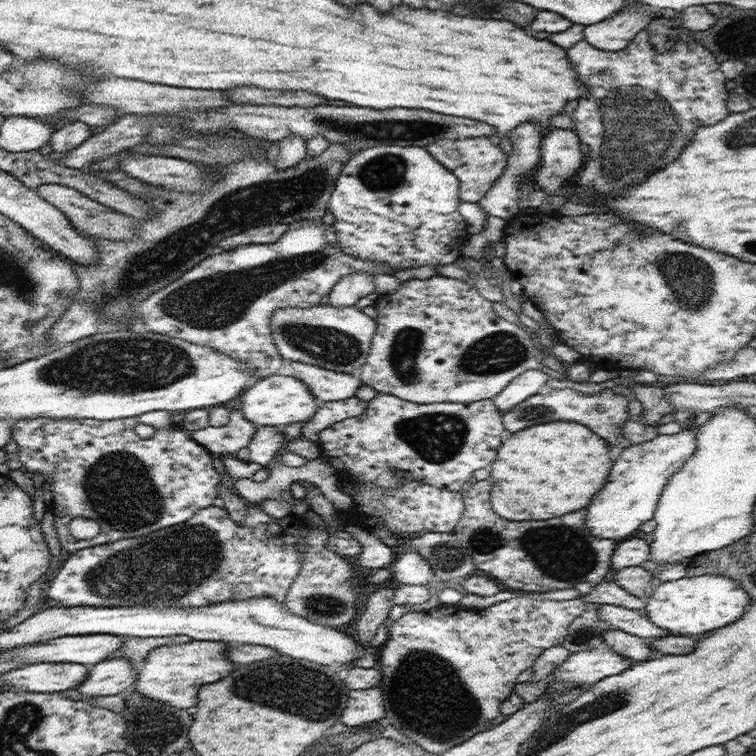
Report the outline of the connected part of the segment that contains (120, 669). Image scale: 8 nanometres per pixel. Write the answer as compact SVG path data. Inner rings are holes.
M124 657L104 659L94 665L87 679L75 690L86 696L112 696L126 693L139 675L133 663Z

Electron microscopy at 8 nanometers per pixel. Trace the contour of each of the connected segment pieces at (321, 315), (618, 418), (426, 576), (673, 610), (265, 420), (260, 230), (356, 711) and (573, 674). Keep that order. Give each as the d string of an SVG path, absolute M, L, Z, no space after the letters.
M326 301L310 308L286 307L270 319L272 340L278 353L291 361L305 362L340 373L358 373L366 362L377 322L352 306L338 309Z
M572 388L552 389L547 394L536 393L514 406L509 412L504 413L503 427L506 432L518 432L518 430L524 430L528 426L546 424L552 420L574 420L574 422L580 422L580 424L592 428L600 438L608 440L610 446L622 444L626 448L631 444L620 434L620 426L626 421L632 420L629 415L628 402L627 396L620 395L612 391L611 388L606 388L600 393L592 395L580 393Z
M416 552L396 555L393 567L393 577L400 584L427 585L434 578L434 571L426 559Z
M704 574L692 578L684 577L678 580L657 583L653 590L653 593L645 600L645 603L647 604L645 606L645 614L648 615L650 622L653 622L654 624L656 624L656 626L659 626L664 630L669 630L671 634L687 635L698 638L702 637L704 634L709 633L710 631L713 631L714 629L722 629L725 626L730 625L731 622L738 620L738 618L740 618L740 616L742 616L747 611L747 606L751 605L752 602L753 601L749 597L749 594L739 584L736 584L735 580L728 578L727 576L722 576L721 574Z
M275 373L260 379L251 388L246 389L240 397L242 413L249 422L257 427L271 425L272 427L286 426L296 422L306 422L316 416L316 410L321 405L299 378L283 376Z
M287 224L258 226L225 238L220 241L219 247L221 251L232 250L237 246L244 246L247 244L260 244L262 247L265 247L276 242L288 229L289 225Z
M378 686L348 691L341 720L346 726L360 726L385 717L384 697Z
M605 645L592 650L580 650L572 653L553 670L553 680L575 680L593 685L602 678L626 670L632 663L624 660L626 656L616 654Z

